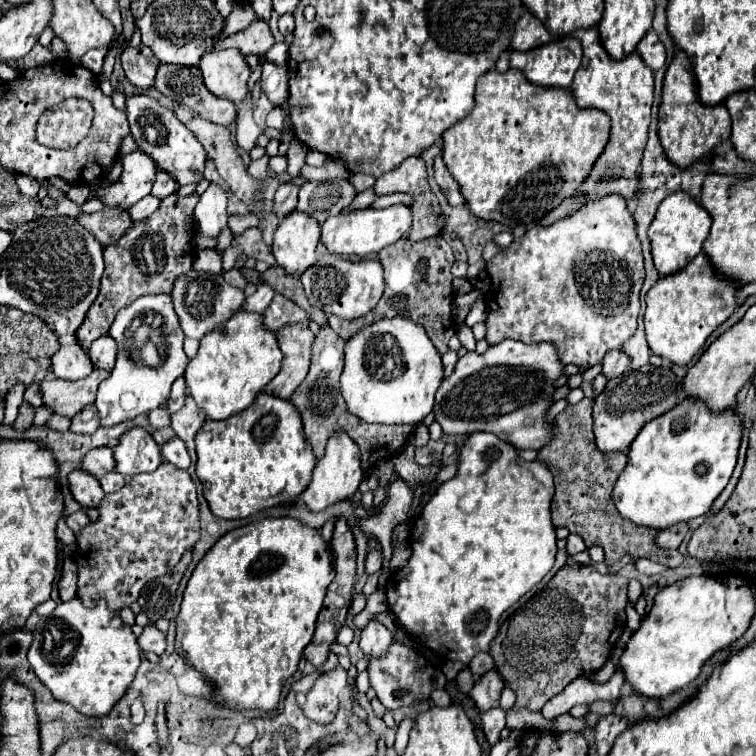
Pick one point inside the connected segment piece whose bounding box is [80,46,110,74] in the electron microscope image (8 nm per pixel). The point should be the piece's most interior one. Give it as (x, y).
(93, 60)

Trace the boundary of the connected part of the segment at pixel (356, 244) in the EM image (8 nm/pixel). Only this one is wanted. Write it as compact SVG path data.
M395 204L381 210L363 208L363 210L351 210L347 214L337 214L327 218L321 226L321 242L329 248L329 252L371 256L383 250L385 246L395 244L399 238L407 236L409 230L411 230L411 208L405 204Z

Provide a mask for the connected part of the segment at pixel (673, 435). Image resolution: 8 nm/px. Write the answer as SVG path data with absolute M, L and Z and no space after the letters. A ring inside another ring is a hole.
M685 398L677 408L645 424L643 430L637 434L627 454L627 466L615 482L613 504L625 520L631 520L637 526L653 530L671 528L679 522L689 522L693 518L705 516L733 474L739 442L741 422L735 412L729 410L725 414L711 414L697 400Z

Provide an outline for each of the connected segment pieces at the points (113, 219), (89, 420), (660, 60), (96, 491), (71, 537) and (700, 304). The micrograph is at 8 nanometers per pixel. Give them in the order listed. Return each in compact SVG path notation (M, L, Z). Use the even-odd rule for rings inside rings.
M103 208L101 212L93 214L81 214L79 222L95 234L95 238L107 246L123 236L127 228L131 228L133 220L129 216L129 210L125 208Z
M89 404L81 412L77 412L75 418L71 418L71 428L69 430L79 432L79 434L97 432L99 430L99 412L95 412L95 406Z
M649 30L641 38L641 42L637 44L637 52L645 60L645 64L651 66L653 70L663 68L663 64L665 64L665 48L663 48L663 44L661 44L655 30Z
M75 470L69 476L69 486L75 496L75 500L85 508L99 508L105 492L95 476L83 470Z
M65 518L59 520L59 526L57 526L57 538L59 538L65 546L73 546L73 544L75 544L75 534L67 528Z
M705 252L697 254L683 270L659 276L645 296L645 334L651 352L673 364L687 364L701 350L709 334L735 312L741 288L741 282L721 276Z

